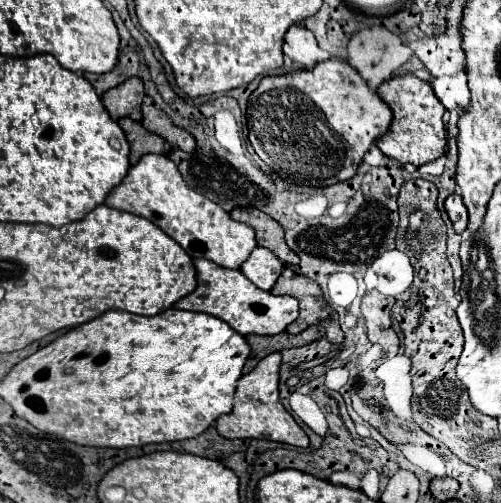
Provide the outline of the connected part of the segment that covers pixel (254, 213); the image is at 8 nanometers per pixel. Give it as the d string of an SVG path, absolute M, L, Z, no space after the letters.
M235 208L231 212L233 220L249 224L257 232L257 244L271 250L277 258L281 258L285 264L299 264L299 258L289 250L283 238L283 228L279 222L275 222L271 216L257 208Z

